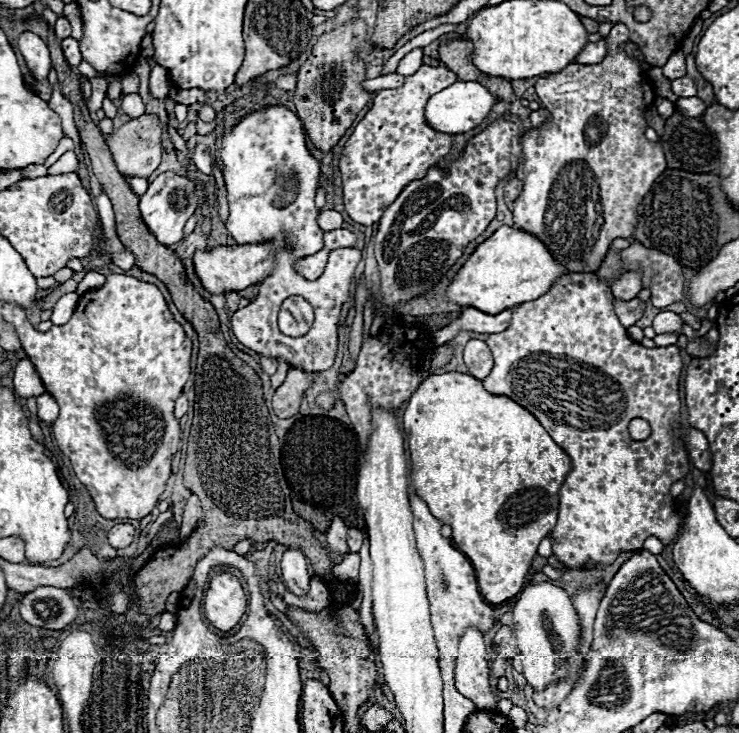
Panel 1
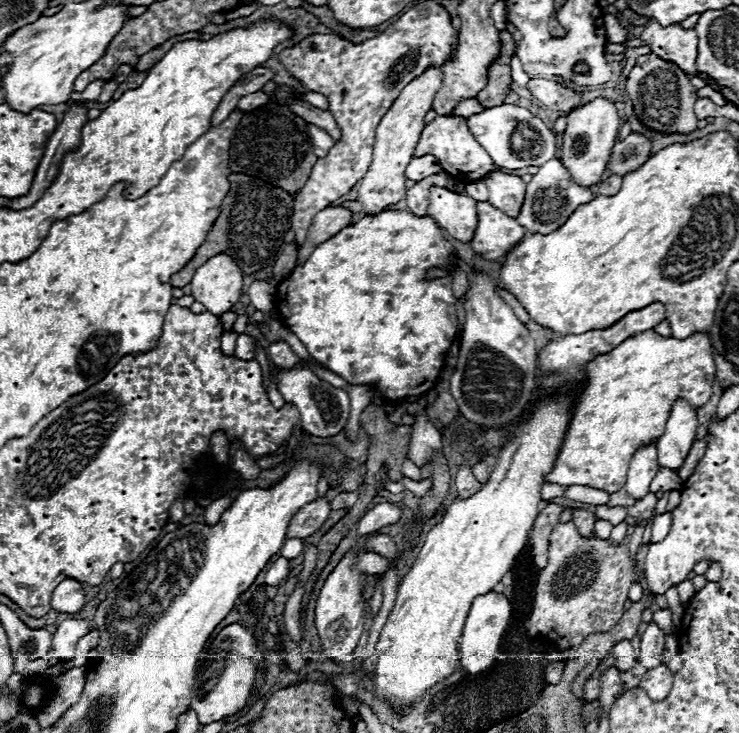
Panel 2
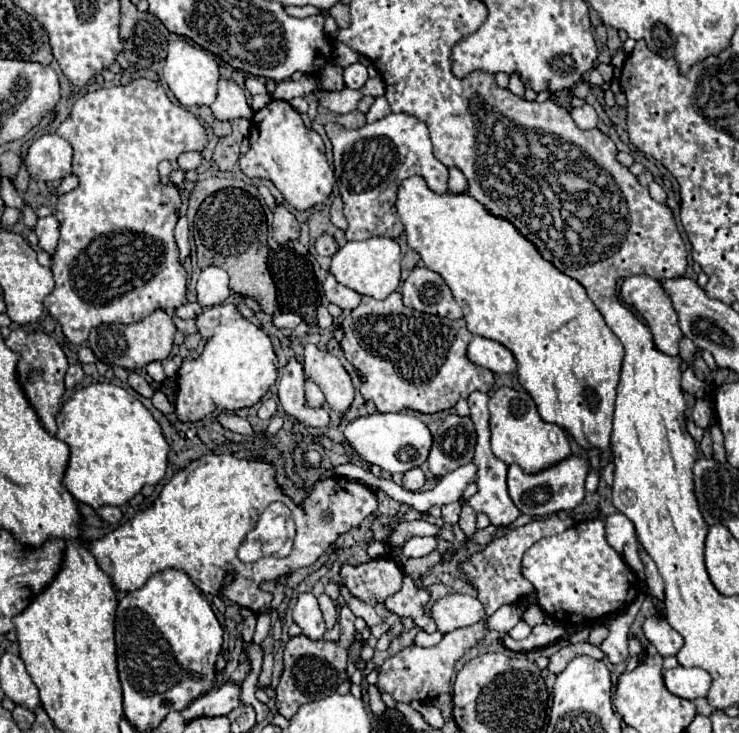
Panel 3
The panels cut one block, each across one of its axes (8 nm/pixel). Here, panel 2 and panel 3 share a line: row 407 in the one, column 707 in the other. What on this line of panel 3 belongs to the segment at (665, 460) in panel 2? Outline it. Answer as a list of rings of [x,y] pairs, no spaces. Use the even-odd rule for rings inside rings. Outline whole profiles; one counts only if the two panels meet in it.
[[[676,666],[672,670],[664,670],[662,672],[664,684],[666,688],[684,700],[694,700],[700,696],[706,696],[712,678],[708,676],[706,670],[702,668],[684,668],[684,666]]]

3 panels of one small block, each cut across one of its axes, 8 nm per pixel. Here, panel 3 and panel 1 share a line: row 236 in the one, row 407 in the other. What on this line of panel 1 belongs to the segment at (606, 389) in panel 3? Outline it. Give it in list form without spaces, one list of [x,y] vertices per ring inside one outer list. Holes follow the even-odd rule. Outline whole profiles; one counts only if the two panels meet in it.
[[[444,372],[444,374],[428,376],[418,386],[418,390],[412,394],[412,398],[408,402],[408,408],[404,412],[404,430],[408,432],[408,444],[410,444],[410,454],[412,454],[412,484],[416,488],[416,494],[428,504],[430,512],[436,518],[440,518],[442,524],[450,524],[452,526],[452,540],[456,542],[458,550],[462,550],[464,556],[472,562],[472,566],[476,570],[476,580],[478,580],[480,594],[488,602],[492,602],[492,604],[502,604],[508,598],[516,596],[522,590],[524,582],[526,582],[526,574],[528,574],[532,558],[534,558],[534,554],[538,550],[538,544],[556,526],[556,518],[558,518],[558,490],[560,490],[560,486],[564,484],[566,476],[572,470],[570,456],[550,438],[550,434],[544,430],[544,426],[538,422],[538,418],[530,410],[526,410],[524,406],[516,404],[508,396],[500,396],[500,394],[488,392],[482,386],[480,380],[476,380],[470,374],[462,374],[462,372]]]

